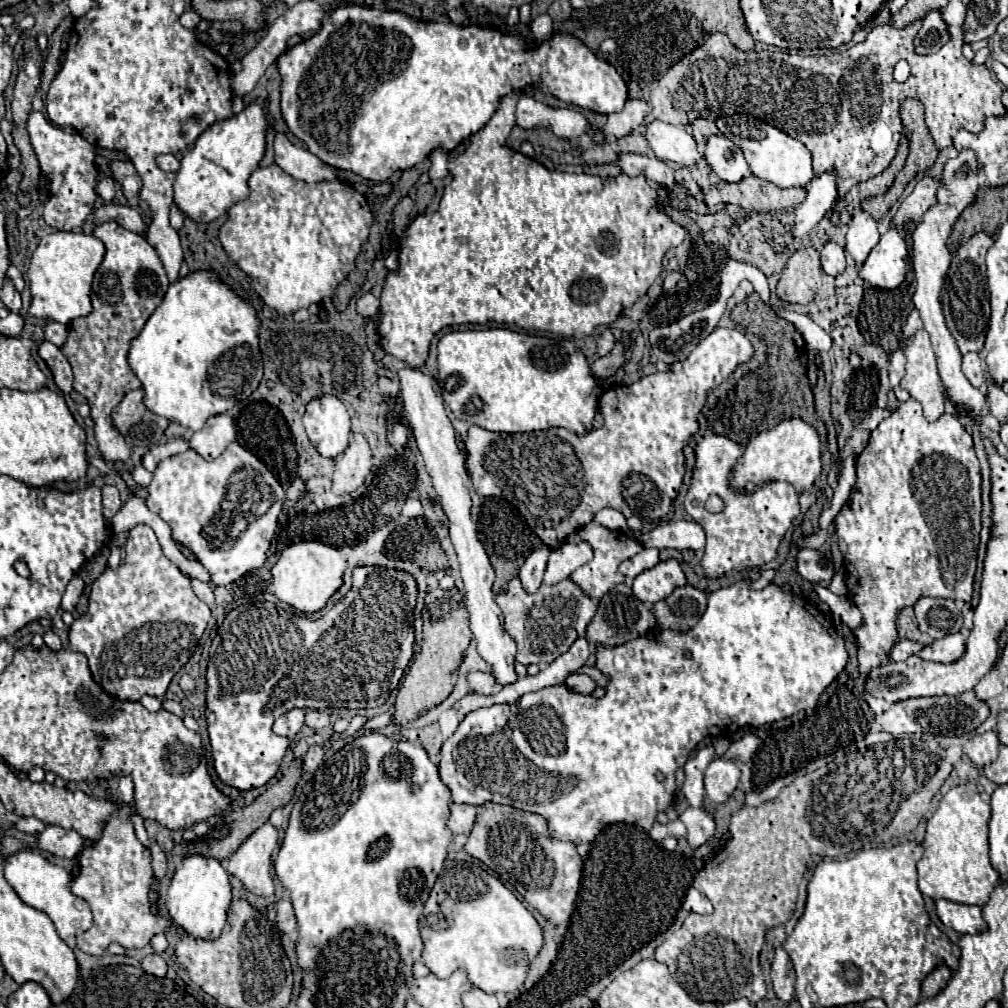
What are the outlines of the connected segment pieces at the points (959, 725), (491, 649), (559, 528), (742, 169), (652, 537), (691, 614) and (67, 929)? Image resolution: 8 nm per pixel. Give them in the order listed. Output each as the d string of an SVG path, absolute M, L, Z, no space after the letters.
M963 692L957 696L933 696L933 698L909 698L895 702L881 718L883 728L891 730L891 734L915 734L915 732L929 732L929 734L943 734L943 736L959 736L973 732L985 718L989 716L989 708L985 702L977 700L973 692Z
M403 368L399 370L401 378L401 394L403 394L403 414L407 422L411 424L411 430L417 438L419 452L425 460L427 472L433 478L433 488L439 496L439 502L449 518L449 538L455 546L455 552L459 556L461 576L465 584L465 604L471 616L471 632L477 642L477 652L483 656L485 662L493 666L493 674L497 676L497 682L507 686L517 680L517 674L513 670L515 664L515 642L513 638L503 630L503 616L499 606L493 600L493 566L489 562L489 556L483 548L483 544L477 540L477 524L471 520L471 496L469 496L469 474L465 470L465 460L457 448L455 430L451 426L451 420L445 412L443 398L435 392L433 378L425 376L421 370L415 368Z
M715 328L705 340L701 340L697 344L697 348L685 360L673 362L667 372L655 372L651 376L643 376L639 382L635 382L631 386L619 386L619 388L611 388L611 390L603 392L603 396L599 398L599 410L601 410L601 416L603 416L605 422L603 422L603 426L599 430L591 430L591 432L587 432L583 436L577 436L575 432L569 432L565 428L549 428L549 430L543 430L543 432L529 432L529 434L497 434L497 432L489 432L485 428L479 428L479 426L471 426L469 434L467 434L467 452L469 452L467 468L471 472L473 486L475 486L477 494L481 494L481 496L501 496L501 498L509 500L521 512L521 516L527 520L531 530L549 548L557 548L557 544L563 544L569 534L573 534L575 530L579 530L581 526L591 522L595 512L601 510L601 508L615 508L625 518L637 516L643 522L663 520L669 514L671 504L677 498L679 488L683 484L683 476L685 476L685 452L683 450L691 442L691 438L699 432L699 414L701 414L701 410L703 410L703 406L707 402L709 390L717 388L723 382L727 382L733 376L733 372L737 370L737 366L741 366L741 364L745 364L745 362L749 362L753 358L753 352L755 352L755 348L753 348L751 340L743 332L739 332L735 328Z
M727 136L707 138L705 160L713 168L713 172L725 182L739 182L749 174L749 166L741 148L737 148Z
M693 520L667 522L647 534L643 534L639 538L639 542L645 548L657 548L657 550L663 550L663 548L703 550L705 548L705 530Z
M695 586L675 588L665 600L653 606L657 628L689 630L693 628L707 608L707 594Z
M25 848L25 850L9 856L5 862L5 878L25 904L45 912L53 920L57 934L63 940L69 936L77 936L77 932L85 932L87 928L91 928L91 924L93 924L91 908L89 908L89 904L85 904L85 900L71 894L71 888L69 888L71 874L67 874L63 868L45 860L39 852Z

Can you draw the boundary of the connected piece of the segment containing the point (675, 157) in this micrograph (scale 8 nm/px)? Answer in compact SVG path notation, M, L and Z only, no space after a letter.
M659 120L647 124L645 138L659 160L671 160L681 166L693 166L701 158L693 136L685 126L671 126Z

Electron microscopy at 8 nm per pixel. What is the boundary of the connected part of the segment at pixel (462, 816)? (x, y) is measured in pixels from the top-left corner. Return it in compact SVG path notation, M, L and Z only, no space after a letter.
M451 804L451 816L449 816L449 830L453 834L469 834L473 824L475 824L475 816L477 816L477 808L469 806L469 804Z

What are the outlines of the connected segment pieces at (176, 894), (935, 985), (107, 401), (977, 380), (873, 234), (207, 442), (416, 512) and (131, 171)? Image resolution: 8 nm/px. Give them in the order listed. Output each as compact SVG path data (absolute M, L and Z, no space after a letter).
M193 854L183 860L183 864L173 874L173 880L165 898L165 908L177 926L181 926L185 932L197 938L209 938L209 940L221 934L229 904L231 904L229 874L221 868L219 860L213 860L201 854Z
M939 964L925 980L923 980L923 984L921 984L921 992L923 992L923 998L931 998L931 996L935 996L941 988L945 988L945 984L949 982L949 978L951 978L951 970L949 970L949 966L943 966L943 964Z
M105 222L97 226L93 236L97 236L107 248L105 260L93 278L93 310L91 314L75 318L69 324L69 336L61 346L61 352L73 368L73 388L89 400L91 418L95 422L95 438L103 460L125 462L129 458L129 446L113 424L111 412L127 392L141 386L127 362L127 354L131 340L139 336L149 316L161 304L169 286L169 278L155 248L143 236L117 226L117 222Z
M969 352L963 356L963 374L967 376L967 380L979 388L985 380L987 380L987 372L985 372L985 364L979 356L979 352Z
M865 210L855 212L851 222L849 222L845 250L853 256L857 266L861 266L867 260L869 252L873 250L873 246L877 242L879 242L877 220L869 212L865 212Z
M227 414L211 416L203 430L193 432L189 442L189 448L195 450L205 460L215 460L225 452L225 448L235 440L235 428L233 420Z
M409 497L403 508L401 514L408 519L415 519L420 516L423 516L424 511L421 499L416 497Z
M115 160L115 162L111 162L111 170L113 170L113 178L117 182L121 182L121 184L123 184L125 178L137 176L137 170L135 170L135 166L131 162L119 162L119 160Z

